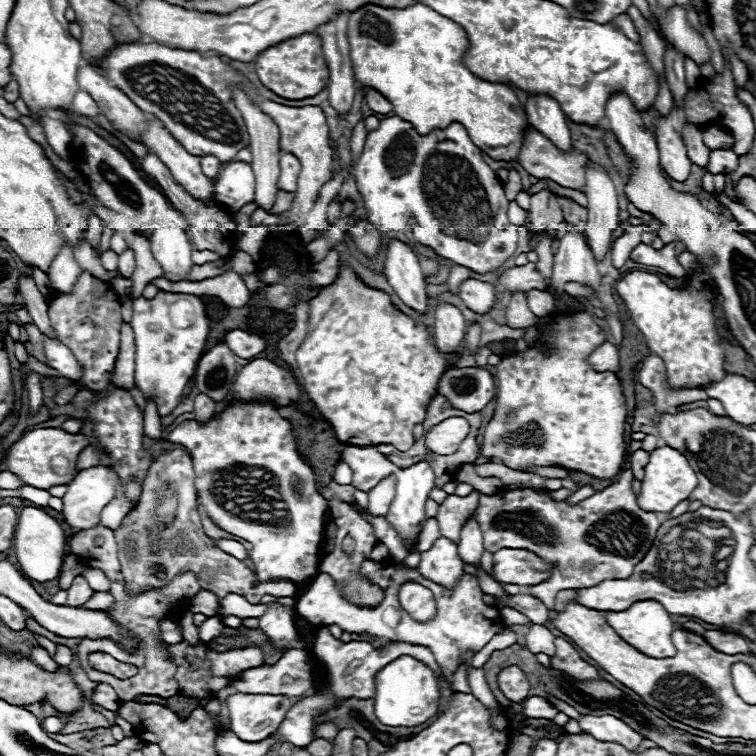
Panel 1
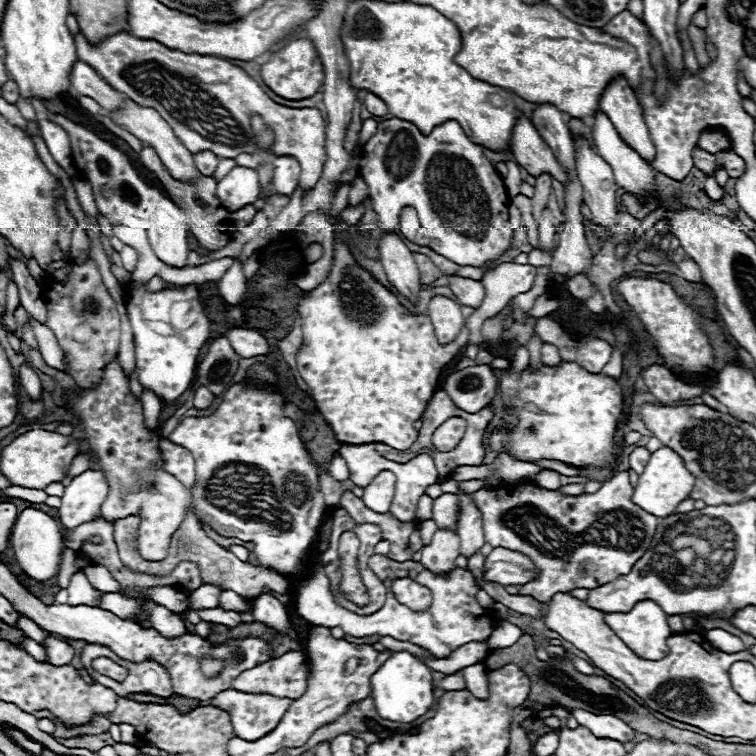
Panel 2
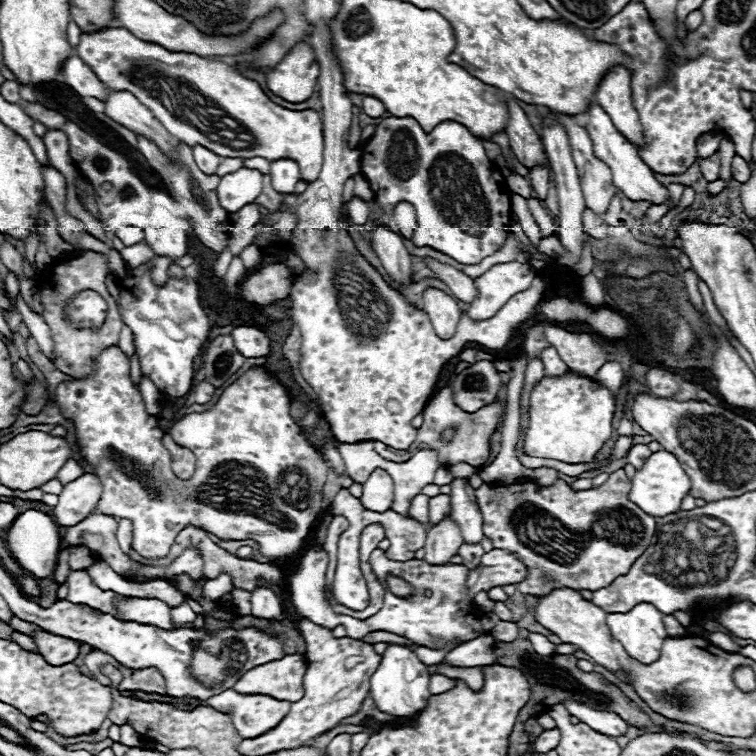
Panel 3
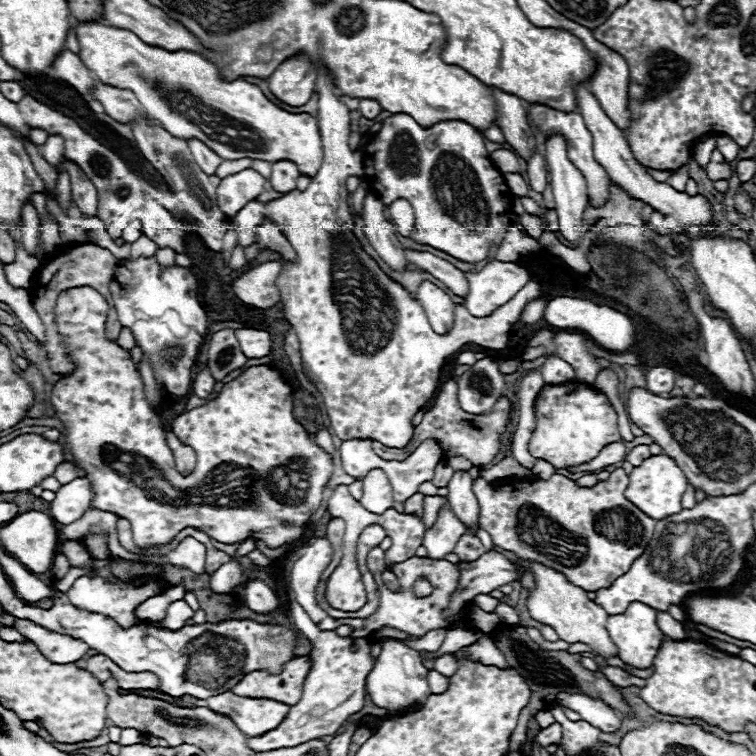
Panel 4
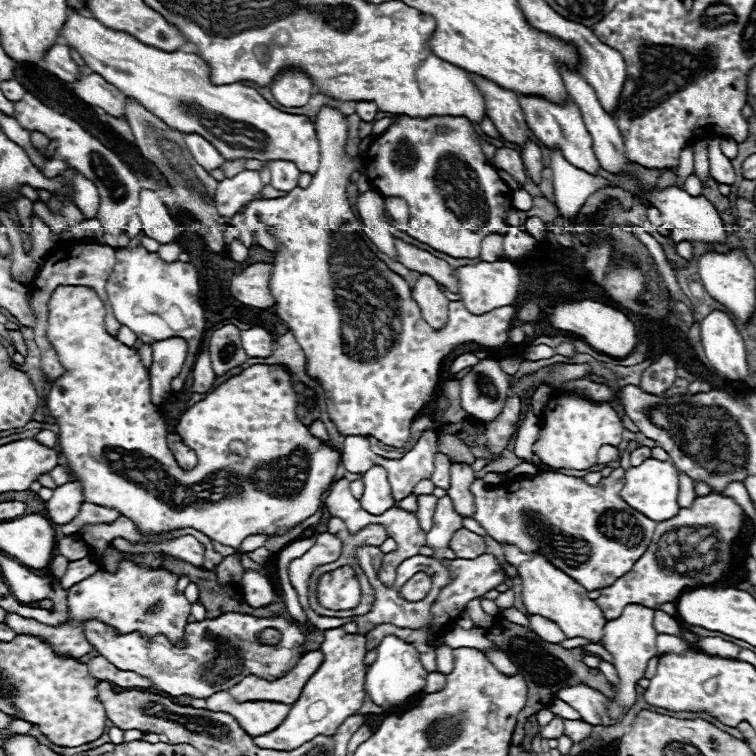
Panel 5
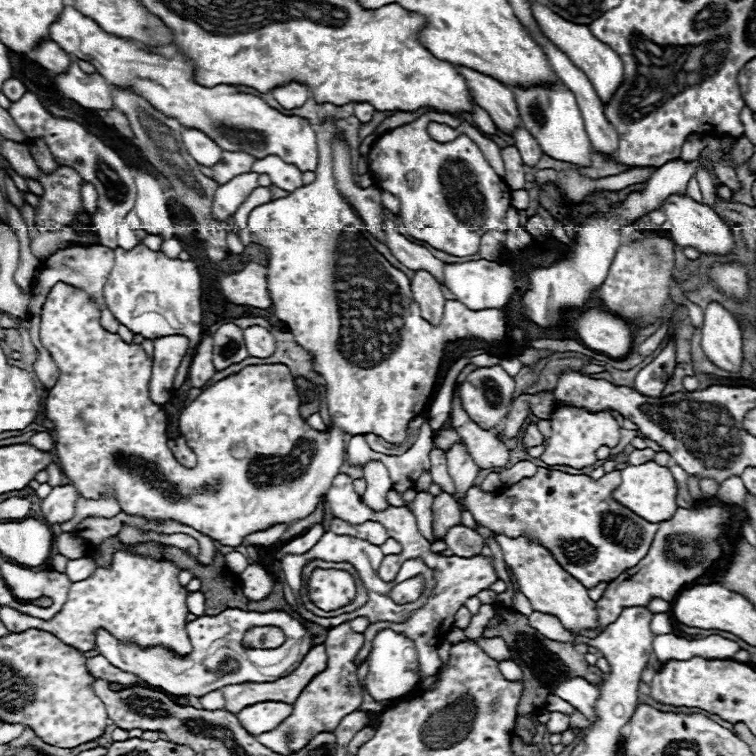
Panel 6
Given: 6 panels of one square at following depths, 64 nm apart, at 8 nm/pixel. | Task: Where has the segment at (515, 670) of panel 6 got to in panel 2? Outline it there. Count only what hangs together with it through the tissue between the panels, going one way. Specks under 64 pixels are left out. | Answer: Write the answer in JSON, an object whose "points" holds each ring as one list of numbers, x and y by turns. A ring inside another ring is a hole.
{"points":[[470,642,464,644,462,648,458,648,456,652,452,652,452,656,448,658,440,658,440,660,426,660,426,664,432,670,438,670,444,674,454,674,460,668,472,666,472,664,482,663,487,657,489,651,487,642]]}

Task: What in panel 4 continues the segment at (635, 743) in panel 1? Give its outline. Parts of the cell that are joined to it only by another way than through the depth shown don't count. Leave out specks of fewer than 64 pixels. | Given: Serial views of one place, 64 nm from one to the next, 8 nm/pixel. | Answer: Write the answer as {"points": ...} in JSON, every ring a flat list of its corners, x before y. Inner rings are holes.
{"points":[[560,692,556,702,578,712,582,720,586,720,594,728,600,728,602,732,614,732,620,728,618,714,612,708,608,708,608,704,604,704,600,698,592,698,582,692,576,692,576,694]]}

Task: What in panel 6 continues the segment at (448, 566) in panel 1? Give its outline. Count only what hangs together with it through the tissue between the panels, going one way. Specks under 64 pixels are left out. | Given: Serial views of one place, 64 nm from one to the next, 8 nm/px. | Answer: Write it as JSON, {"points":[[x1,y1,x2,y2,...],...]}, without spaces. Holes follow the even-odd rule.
{"points":[[442,490,438,496,434,496,434,506,432,506,434,536,438,540,444,538,444,534,448,532,448,528,460,524,460,512,462,512,460,504,448,492]]}

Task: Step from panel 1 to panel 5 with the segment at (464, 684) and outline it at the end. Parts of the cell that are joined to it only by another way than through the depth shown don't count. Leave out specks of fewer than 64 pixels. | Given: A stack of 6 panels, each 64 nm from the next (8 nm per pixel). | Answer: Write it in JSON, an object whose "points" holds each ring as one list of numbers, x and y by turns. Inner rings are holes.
{"points":[[430,672,430,674,426,676,426,686,424,686,424,690,426,690,426,692,438,692,440,688,444,688,444,684,446,684,446,676,444,676,444,674,440,674,440,672]]}

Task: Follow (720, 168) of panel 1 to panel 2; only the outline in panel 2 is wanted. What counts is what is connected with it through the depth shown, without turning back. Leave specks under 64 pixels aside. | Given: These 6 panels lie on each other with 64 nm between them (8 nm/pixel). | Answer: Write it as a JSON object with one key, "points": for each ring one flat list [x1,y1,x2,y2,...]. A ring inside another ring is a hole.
{"points":[[730,150,730,152,720,152,720,154,716,154,716,158,718,158,718,168,724,166,732,178,744,176,746,164,744,164,744,160,742,160,738,154,734,154,732,150]]}

